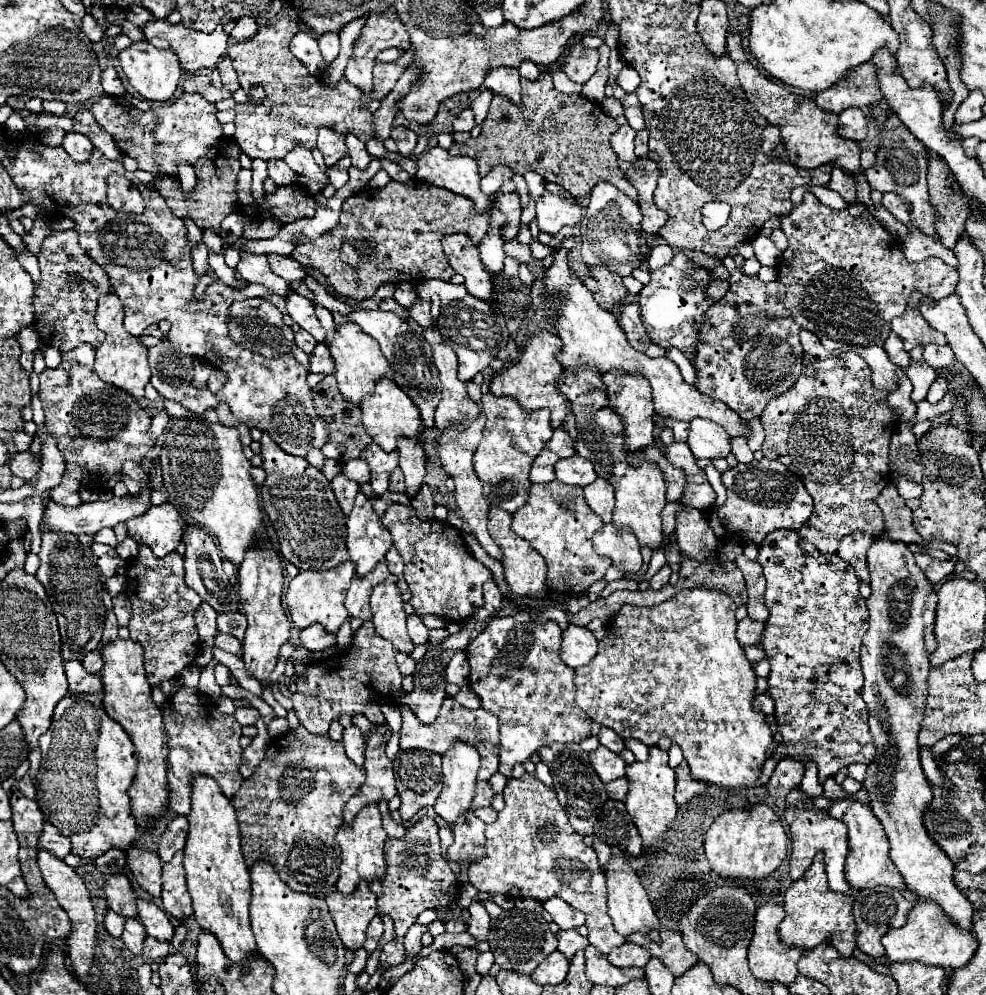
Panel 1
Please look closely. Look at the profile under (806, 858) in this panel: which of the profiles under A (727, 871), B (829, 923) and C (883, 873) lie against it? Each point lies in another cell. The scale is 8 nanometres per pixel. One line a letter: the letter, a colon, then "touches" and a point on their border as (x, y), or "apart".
A: touches (789, 843)
B: touches (826, 873)
C: touches (848, 848)

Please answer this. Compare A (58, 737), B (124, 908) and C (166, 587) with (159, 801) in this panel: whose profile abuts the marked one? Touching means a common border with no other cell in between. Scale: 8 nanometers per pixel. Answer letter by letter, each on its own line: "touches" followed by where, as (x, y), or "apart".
A: touches (134, 753)
B: apart
C: touches (143, 660)

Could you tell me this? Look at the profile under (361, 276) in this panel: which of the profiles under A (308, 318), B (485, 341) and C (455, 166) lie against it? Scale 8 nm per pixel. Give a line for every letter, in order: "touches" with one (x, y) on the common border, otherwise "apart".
A: apart
B: touches (433, 278)
C: touches (454, 193)

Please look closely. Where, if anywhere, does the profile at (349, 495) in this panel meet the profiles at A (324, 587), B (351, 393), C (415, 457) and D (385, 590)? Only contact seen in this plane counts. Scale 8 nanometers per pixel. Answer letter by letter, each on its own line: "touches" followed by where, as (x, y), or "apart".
A: apart
B: apart
C: apart
D: apart

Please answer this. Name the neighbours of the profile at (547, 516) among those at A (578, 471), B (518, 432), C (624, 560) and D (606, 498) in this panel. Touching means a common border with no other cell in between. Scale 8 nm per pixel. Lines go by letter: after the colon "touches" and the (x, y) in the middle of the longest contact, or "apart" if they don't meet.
A: touches (569, 483)
B: touches (526, 500)
C: touches (594, 548)
D: touches (592, 509)

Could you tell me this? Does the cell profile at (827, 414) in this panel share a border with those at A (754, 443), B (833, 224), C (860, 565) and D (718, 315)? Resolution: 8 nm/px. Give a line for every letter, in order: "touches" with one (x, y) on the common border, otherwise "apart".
A: touches (764, 436)
B: touches (870, 372)
C: touches (853, 533)
D: touches (796, 378)

